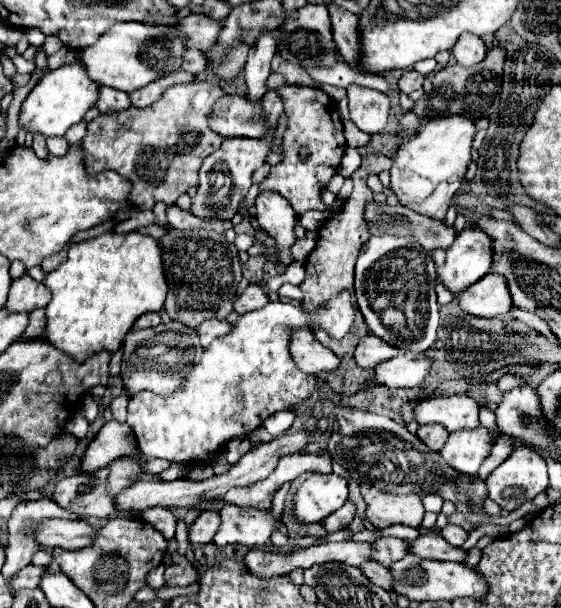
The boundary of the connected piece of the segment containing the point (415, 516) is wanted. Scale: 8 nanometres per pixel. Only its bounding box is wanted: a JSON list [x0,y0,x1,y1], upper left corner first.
[360,484,424,528]

